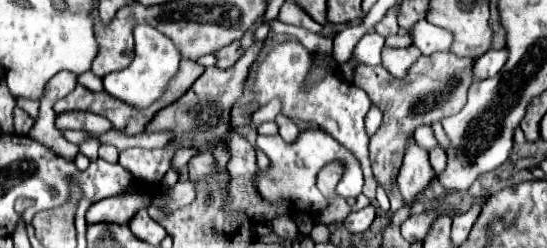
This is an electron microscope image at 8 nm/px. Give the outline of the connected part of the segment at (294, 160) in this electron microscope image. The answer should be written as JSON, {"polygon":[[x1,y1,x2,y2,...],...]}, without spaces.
{"polygon":[[322,130,302,132,294,144,286,144,280,136,260,136,258,134,256,148,260,148,272,160,270,170,260,172,258,176,258,190,268,200,290,200,296,210,318,214,320,210,328,206,328,200,316,188,316,174,324,164,332,160,342,160,346,164,344,178,338,184,338,196,356,198,362,192,362,168,360,168,358,158,352,156,352,152,348,152,342,144,338,144,332,136,328,136]]}

